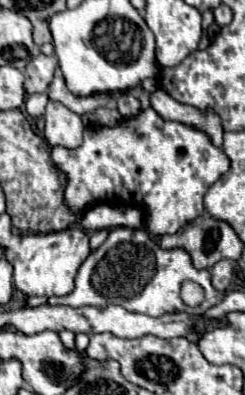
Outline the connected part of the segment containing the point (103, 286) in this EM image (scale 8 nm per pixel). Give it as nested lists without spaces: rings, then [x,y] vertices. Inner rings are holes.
[[[116,227],[108,239],[88,255],[76,275],[76,287],[64,297],[50,297],[50,305],[70,307],[98,307],[120,305],[132,313],[160,317],[162,313],[206,313],[210,307],[220,303],[224,293],[210,285],[210,271],[196,269],[190,255],[184,249],[162,249],[158,241],[146,229]],[[184,281],[196,281],[204,287],[206,299],[200,307],[188,307],[178,297],[178,289]]]

